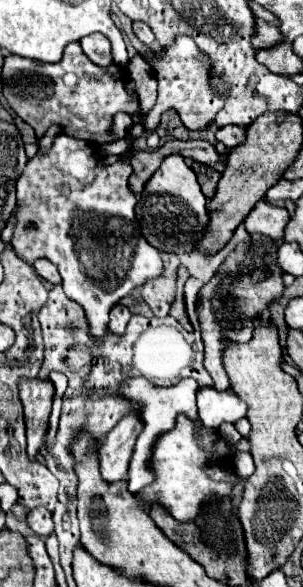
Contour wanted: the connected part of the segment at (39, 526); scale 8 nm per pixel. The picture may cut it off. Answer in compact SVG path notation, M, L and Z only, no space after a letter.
M29 510L27 524L41 538L45 538L53 532L53 518L51 518L51 512L47 512L47 510Z

